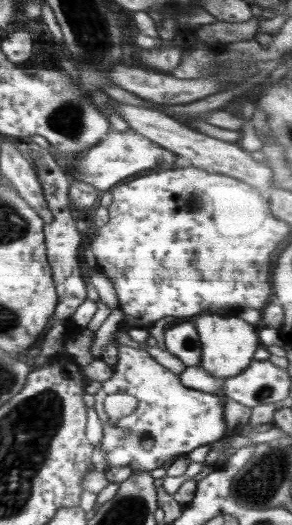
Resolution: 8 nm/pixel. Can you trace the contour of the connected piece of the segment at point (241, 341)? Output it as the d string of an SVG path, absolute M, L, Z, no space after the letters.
M202 315L198 317L198 331L202 331L202 345L206 347L206 355L202 355L202 369L212 377L222 379L233 378L248 369L254 359L254 351L258 347L256 329L238 317L222 317L222 315Z

